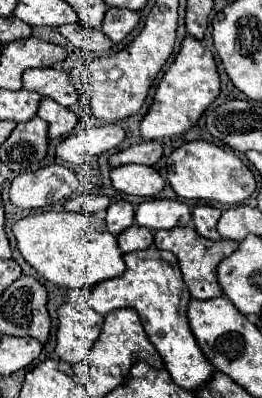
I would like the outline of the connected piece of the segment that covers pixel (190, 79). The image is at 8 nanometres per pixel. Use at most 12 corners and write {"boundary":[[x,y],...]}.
{"boundary":[[186,36],[140,122],[142,138],[190,130],[220,94],[212,52]]}

